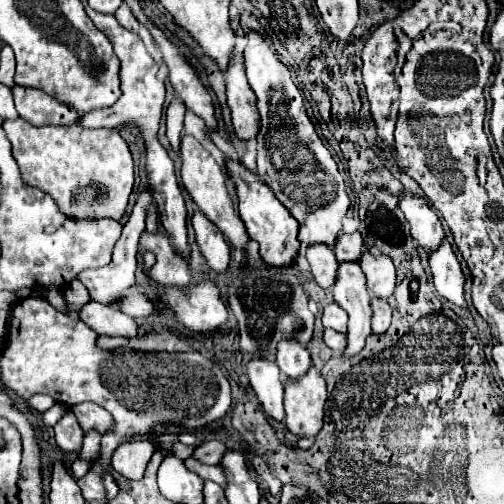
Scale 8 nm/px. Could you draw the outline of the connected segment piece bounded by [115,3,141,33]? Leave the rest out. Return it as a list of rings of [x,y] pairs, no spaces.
[[[123,3],[119,9],[117,9],[117,13],[115,13],[115,17],[117,17],[117,21],[119,21],[119,25],[123,25],[127,31],[133,31],[133,33],[139,33],[139,21],[133,17],[133,13],[131,13],[131,9],[127,7],[127,3]]]

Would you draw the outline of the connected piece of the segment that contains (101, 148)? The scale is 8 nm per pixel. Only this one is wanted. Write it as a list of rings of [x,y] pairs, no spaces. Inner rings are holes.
[[[21,117],[17,121],[5,121],[3,129],[13,145],[13,155],[21,169],[23,181],[29,183],[31,187],[39,187],[41,191],[49,193],[65,215],[85,217],[85,219],[97,217],[97,219],[120,220],[123,217],[133,189],[134,162],[125,139],[115,129],[85,129],[81,125],[35,127]]]

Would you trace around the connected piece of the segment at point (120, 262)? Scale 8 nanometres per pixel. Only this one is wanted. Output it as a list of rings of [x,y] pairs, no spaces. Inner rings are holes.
[[[149,191],[141,193],[135,207],[133,207],[133,213],[127,221],[127,225],[123,227],[123,233],[121,233],[121,239],[117,241],[115,245],[115,251],[113,251],[113,261],[107,265],[107,267],[101,267],[101,269],[85,269],[77,275],[77,279],[89,289],[89,295],[93,301],[99,301],[99,303],[105,303],[105,305],[115,305],[119,301],[119,293],[127,287],[131,287],[135,283],[135,271],[137,271],[137,243],[139,243],[139,237],[141,233],[145,231],[145,209],[147,205],[153,203],[153,197]]]

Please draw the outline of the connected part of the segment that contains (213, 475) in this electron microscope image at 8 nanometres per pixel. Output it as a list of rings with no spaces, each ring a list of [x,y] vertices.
[[[187,459],[185,461],[187,467],[191,467],[191,471],[199,471],[199,475],[207,481],[215,481],[217,485],[225,487],[227,485],[227,477],[225,477],[225,469],[221,465],[205,465],[205,463],[199,463],[197,459]]]

